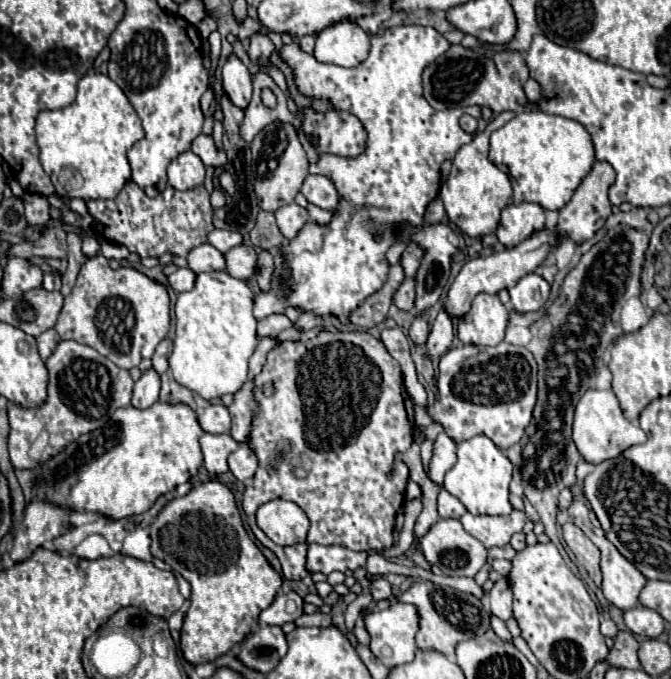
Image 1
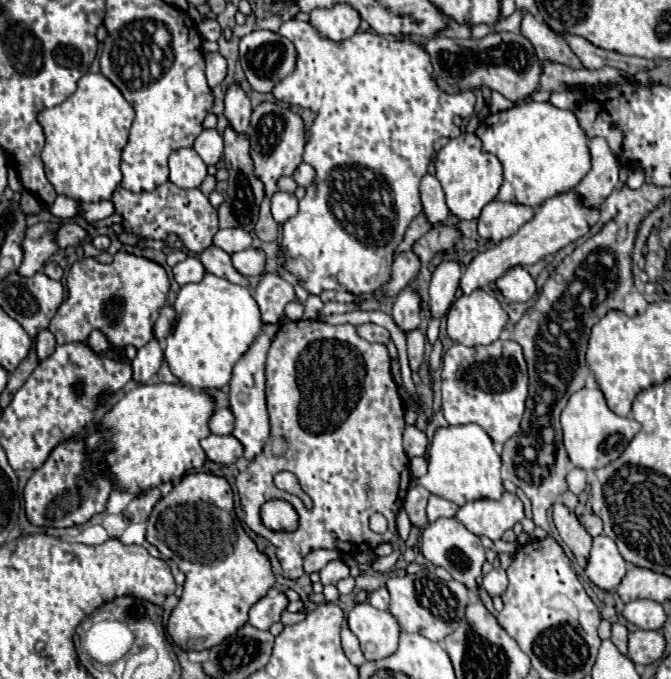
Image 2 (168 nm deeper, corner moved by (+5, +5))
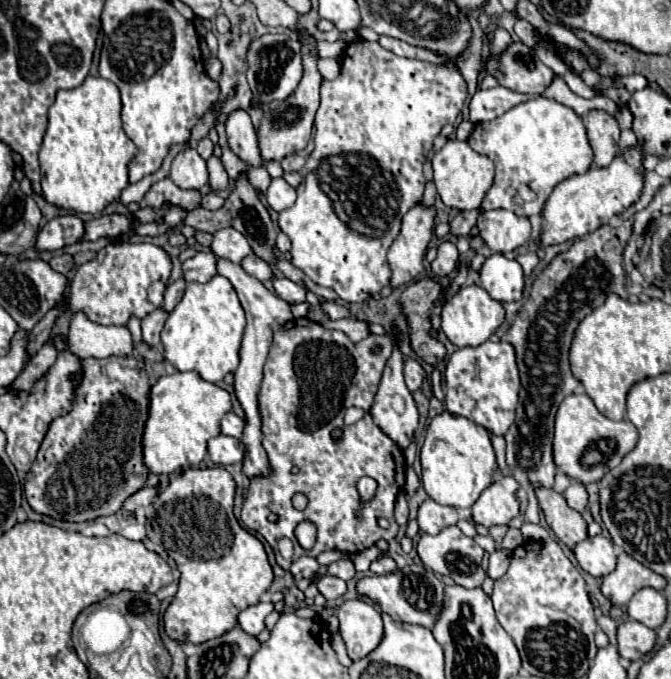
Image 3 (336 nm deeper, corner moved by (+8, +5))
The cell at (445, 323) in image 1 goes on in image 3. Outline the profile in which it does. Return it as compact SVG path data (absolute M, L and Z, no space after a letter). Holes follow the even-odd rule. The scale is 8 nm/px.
M441 242L437 250L439 250L439 254L437 254L435 262L431 264L435 276L439 276L439 274L443 276L443 274L449 274L451 270L455 270L457 262L459 262L459 252L457 252L455 244L453 242Z

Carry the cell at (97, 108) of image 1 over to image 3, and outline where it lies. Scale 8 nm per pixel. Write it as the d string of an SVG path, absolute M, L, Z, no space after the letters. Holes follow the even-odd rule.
M87 76L85 82L73 90L59 90L49 108L49 126L41 144L41 196L47 204L73 210L77 214L99 214L103 208L119 200L121 190L129 186L129 162L135 158L137 146L123 132L121 126L121 98L113 82L105 78Z

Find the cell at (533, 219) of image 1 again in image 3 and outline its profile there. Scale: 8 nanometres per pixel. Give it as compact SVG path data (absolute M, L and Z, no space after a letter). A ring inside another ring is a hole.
M481 210L477 220L479 236L493 252L513 252L529 242L529 218L509 210Z

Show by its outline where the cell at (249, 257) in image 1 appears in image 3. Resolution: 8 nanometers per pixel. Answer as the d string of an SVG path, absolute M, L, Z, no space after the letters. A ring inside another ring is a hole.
M255 254L247 256L247 258L241 262L241 266L243 266L243 270L245 270L249 276L253 276L253 278L257 278L257 280L261 280L261 282L273 278L271 266L269 266L267 262L263 262L263 260L261 260L259 256L255 256Z

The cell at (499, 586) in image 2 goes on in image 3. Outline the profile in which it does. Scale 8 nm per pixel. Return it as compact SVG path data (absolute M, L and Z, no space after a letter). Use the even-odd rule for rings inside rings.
M495 548L495 552L493 552L491 558L489 558L487 574L489 574L493 580L497 580L497 578L501 578L501 576L505 574L507 566L509 566L509 550L505 550L505 548Z

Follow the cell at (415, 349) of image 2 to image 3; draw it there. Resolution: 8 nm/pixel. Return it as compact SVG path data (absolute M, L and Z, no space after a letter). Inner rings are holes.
M405 360L405 384L407 384L407 388L411 390L411 392L415 392L415 390L419 390L421 388L421 382L423 382L423 378L425 378L425 372L423 372L423 368L421 368L421 364L417 362L417 360Z

